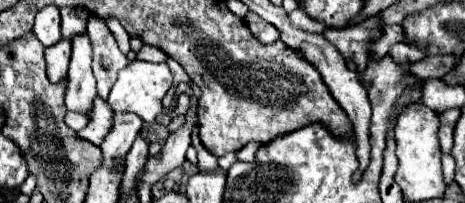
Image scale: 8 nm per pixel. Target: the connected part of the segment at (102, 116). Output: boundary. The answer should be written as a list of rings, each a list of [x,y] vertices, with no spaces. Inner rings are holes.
[[[96,96],[96,102],[92,106],[92,116],[90,122],[84,130],[80,130],[78,134],[82,134],[82,138],[92,140],[96,146],[102,144],[102,140],[106,138],[106,134],[112,128],[112,118],[114,118],[114,110],[108,106],[106,100],[100,100],[100,96]]]

